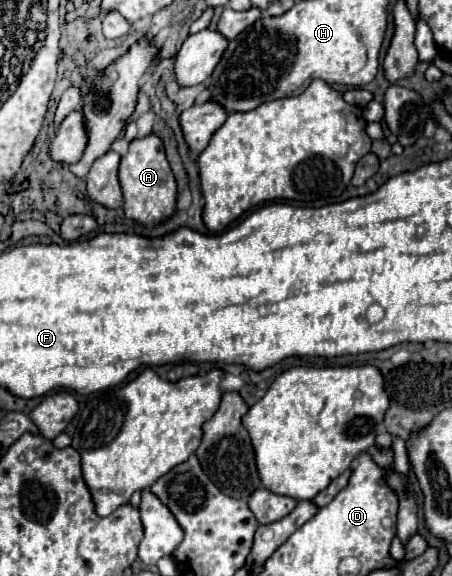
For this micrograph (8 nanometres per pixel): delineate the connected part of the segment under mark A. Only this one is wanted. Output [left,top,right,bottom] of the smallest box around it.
[119,134,177,224]

